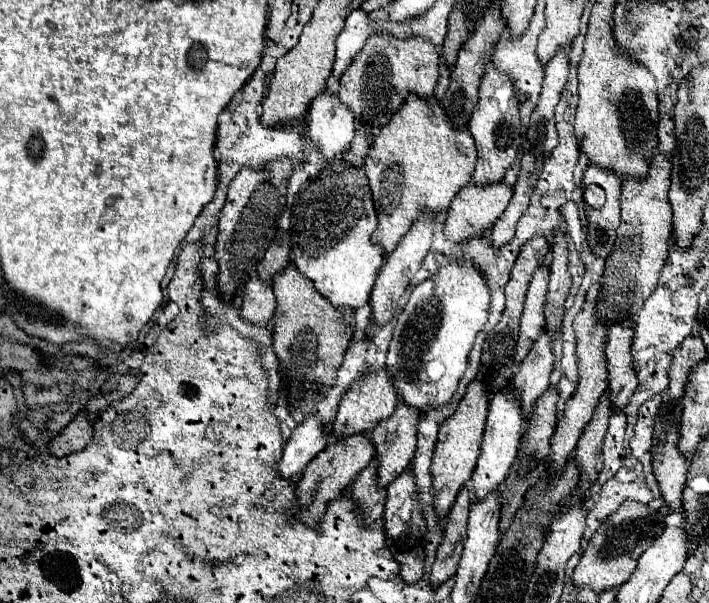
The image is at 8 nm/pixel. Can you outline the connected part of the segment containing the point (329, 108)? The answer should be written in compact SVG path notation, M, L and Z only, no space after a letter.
M325 88L309 106L309 132L327 160L347 152L355 136L353 112Z

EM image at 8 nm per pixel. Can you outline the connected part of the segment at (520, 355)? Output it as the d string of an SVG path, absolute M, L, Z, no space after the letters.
M543 262L531 282L529 282L529 290L527 290L527 300L525 300L525 310L521 314L521 328L519 328L519 342L517 342L517 354L515 360L521 362L529 348L533 346L533 342L537 340L537 336L541 334L543 326L545 326L545 314L543 314L543 306L545 306L545 296L547 296L547 286L549 286L549 266Z

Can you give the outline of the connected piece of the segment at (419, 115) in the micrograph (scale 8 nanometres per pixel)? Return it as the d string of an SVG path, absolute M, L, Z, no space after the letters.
M409 94L405 104L381 128L365 156L365 172L373 192L379 228L373 242L383 244L389 254L407 232L409 224L417 220L421 208L437 208L437 214L447 210L461 186L471 182L477 160L475 140L467 128L455 128L435 98L419 98Z

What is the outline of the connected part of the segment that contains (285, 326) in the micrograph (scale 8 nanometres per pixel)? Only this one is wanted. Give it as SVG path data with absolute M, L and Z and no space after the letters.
M293 264L273 278L273 290L277 296L277 310L273 316L273 350L279 358L281 378L287 382L289 406L297 408L305 390L313 382L323 386L335 384L337 368L343 362L345 350L355 332L355 310L333 306Z

